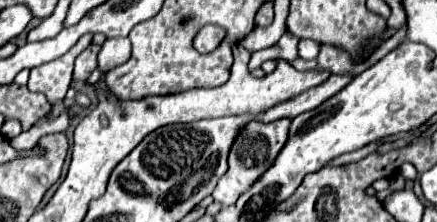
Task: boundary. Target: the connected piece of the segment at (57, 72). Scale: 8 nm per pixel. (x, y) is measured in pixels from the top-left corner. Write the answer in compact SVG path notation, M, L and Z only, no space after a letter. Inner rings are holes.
M82 35L82 39L62 57L44 63L30 70L27 87L32 92L44 93L50 103L63 100L70 87L74 59L92 43L92 35Z

